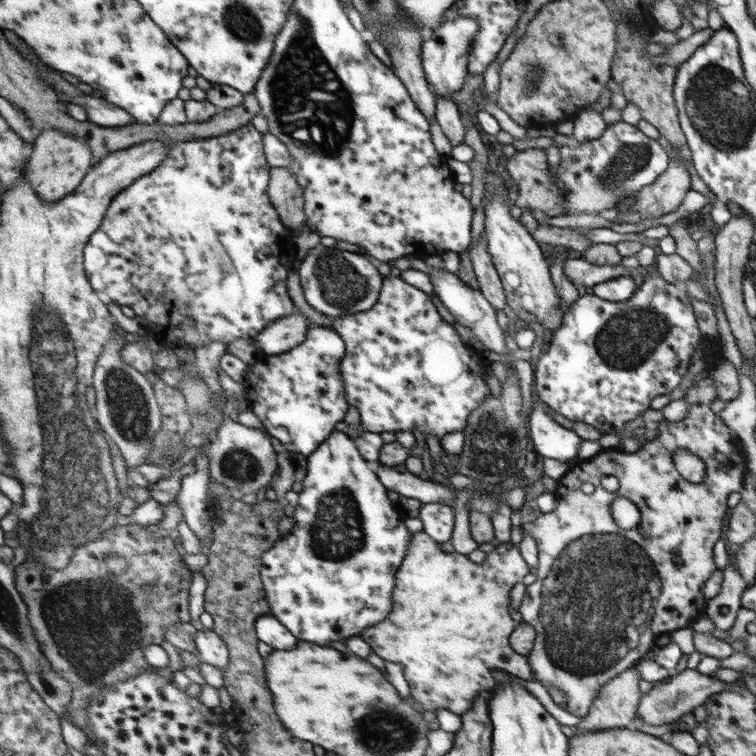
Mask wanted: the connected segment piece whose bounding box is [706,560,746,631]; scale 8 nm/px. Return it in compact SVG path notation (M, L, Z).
M728 560L728 565L721 570L723 582L720 592L710 599L710 604L706 609L706 614L716 624L718 631L730 630L733 627L734 622L736 622L736 616L738 616L738 610L742 607L740 596L746 590L740 574L729 563L731 563L730 560Z

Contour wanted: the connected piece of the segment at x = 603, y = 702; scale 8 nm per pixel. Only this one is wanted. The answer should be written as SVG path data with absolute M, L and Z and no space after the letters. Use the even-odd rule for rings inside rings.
M634 666L610 679L590 706L589 713L573 728L574 732L618 727L636 729L634 718L643 695L638 682L644 677Z

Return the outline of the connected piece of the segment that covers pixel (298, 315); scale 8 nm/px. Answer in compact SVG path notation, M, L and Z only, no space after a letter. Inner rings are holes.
M294 312L258 332L253 343L256 348L273 356L277 353L283 353L302 344L306 339L309 320L301 312Z

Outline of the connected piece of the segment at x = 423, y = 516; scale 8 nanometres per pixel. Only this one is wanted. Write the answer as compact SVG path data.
M424 503L419 518L426 532L436 543L449 542L453 534L454 514L452 507L442 503Z

